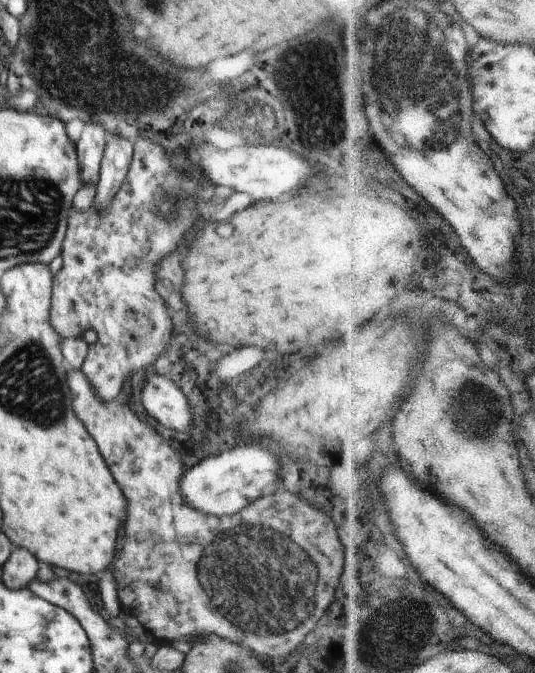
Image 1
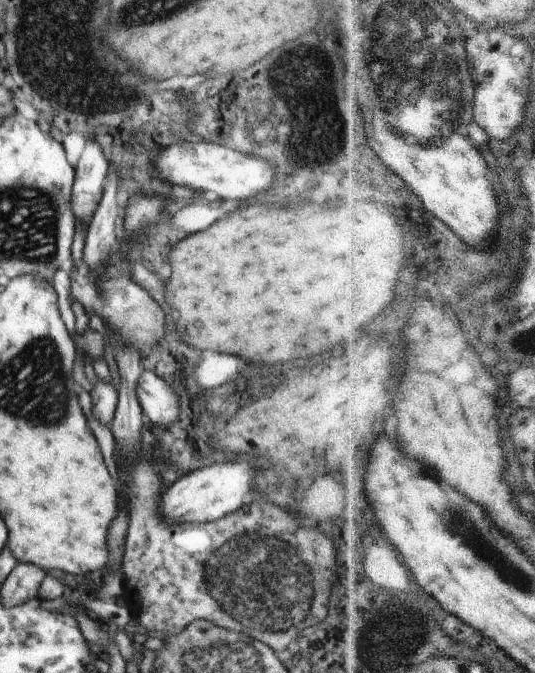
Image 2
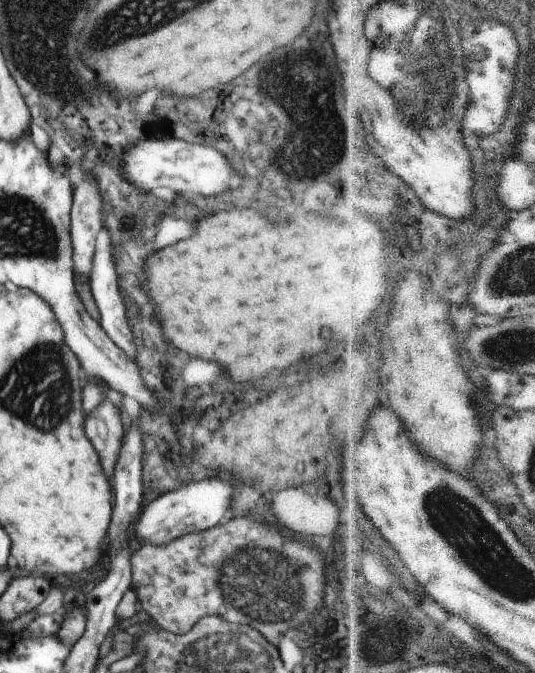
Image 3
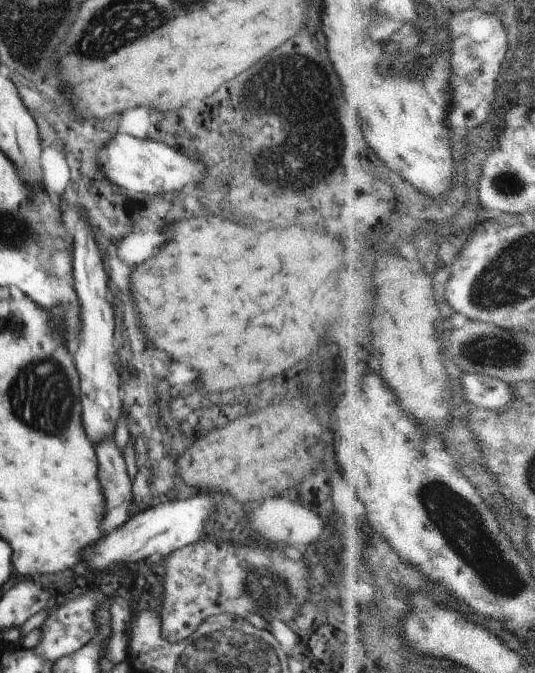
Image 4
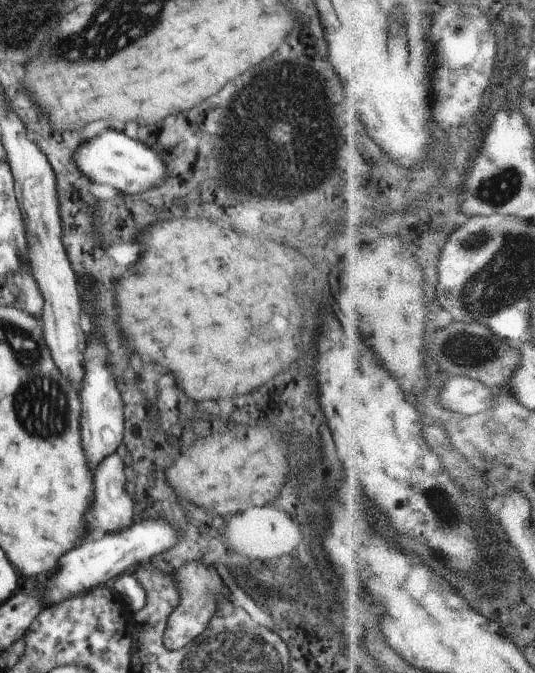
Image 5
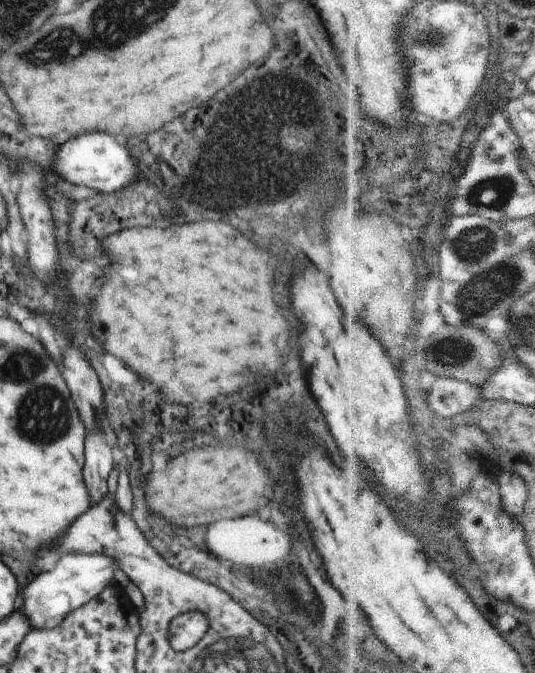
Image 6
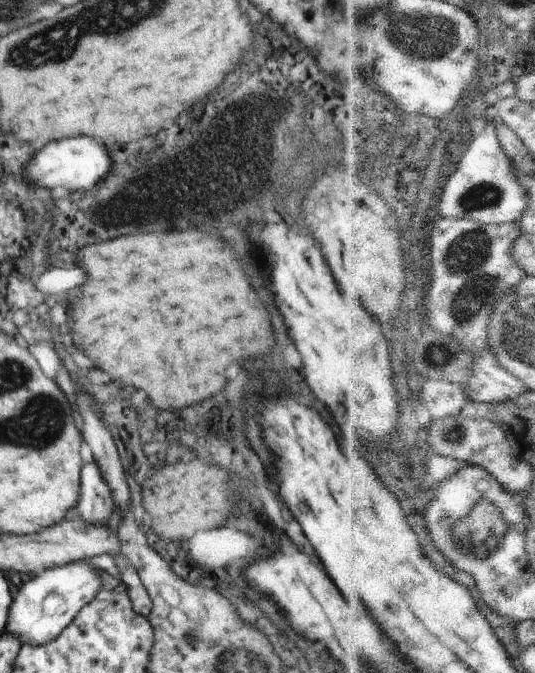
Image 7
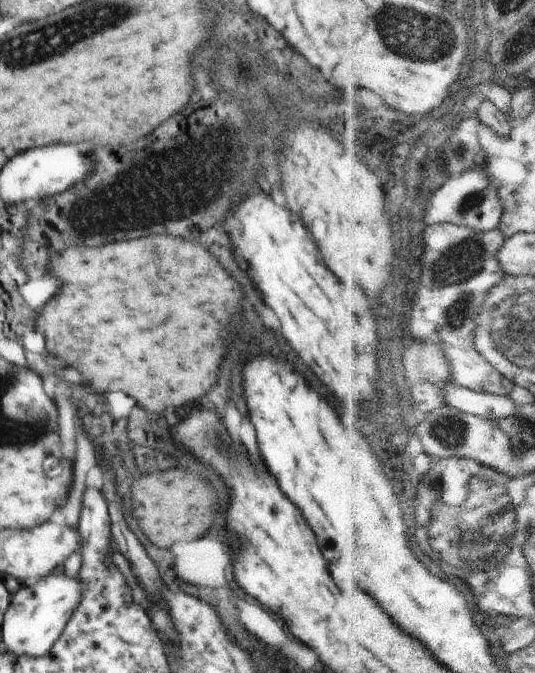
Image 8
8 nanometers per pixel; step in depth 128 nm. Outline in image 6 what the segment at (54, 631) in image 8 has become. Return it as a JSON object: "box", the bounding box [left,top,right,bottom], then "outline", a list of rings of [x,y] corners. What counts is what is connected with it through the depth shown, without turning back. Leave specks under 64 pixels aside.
{"box":[17,554,118,630],"outline":[[[106,554],[62,555],[52,570],[40,572],[26,590],[22,590],[17,601],[18,612],[28,618],[31,629],[52,630],[64,622],[70,612],[104,591],[114,581],[114,572],[118,567],[116,560]]]}

